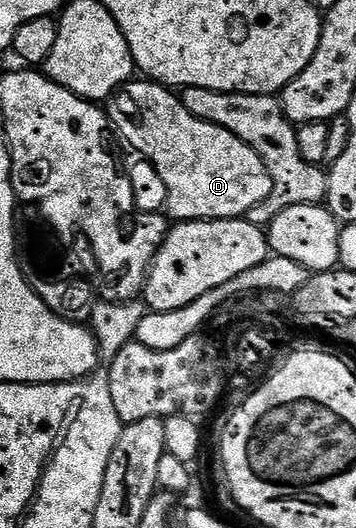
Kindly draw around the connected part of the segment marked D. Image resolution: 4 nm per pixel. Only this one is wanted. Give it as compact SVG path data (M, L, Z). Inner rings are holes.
M128 81L106 100L105 110L107 117L111 121L111 126L116 132L123 134L123 139L136 151L139 155L144 155L149 162L155 166L155 171L159 174L159 179L163 182L163 187L167 190L167 208L166 214L175 221L194 221L196 219L237 219L246 217L250 211L257 205L261 205L261 201L265 201L265 197L269 197L271 192L271 178L269 177L269 169L265 169L265 161L261 161L261 157L257 157L257 153L253 149L249 149L249 145L245 145L245 141L241 141L241 137L237 137L233 133L229 133L229 129L218 127L216 123L209 121L201 121L197 117L193 117L193 113L189 113L189 109L185 109L182 98L174 90L162 87L160 83L150 81L142 81L143 83L135 83L136 81Z

